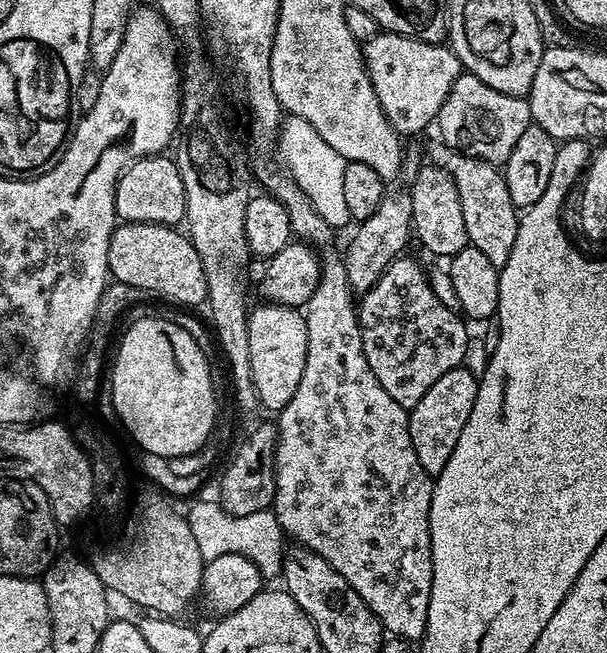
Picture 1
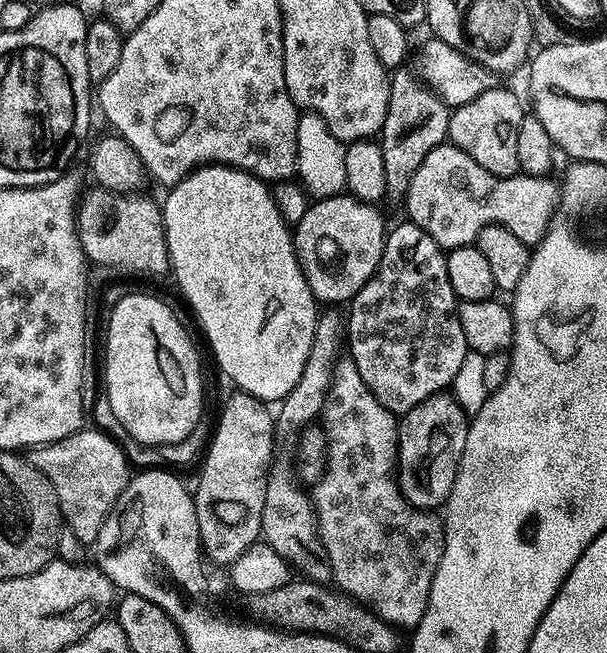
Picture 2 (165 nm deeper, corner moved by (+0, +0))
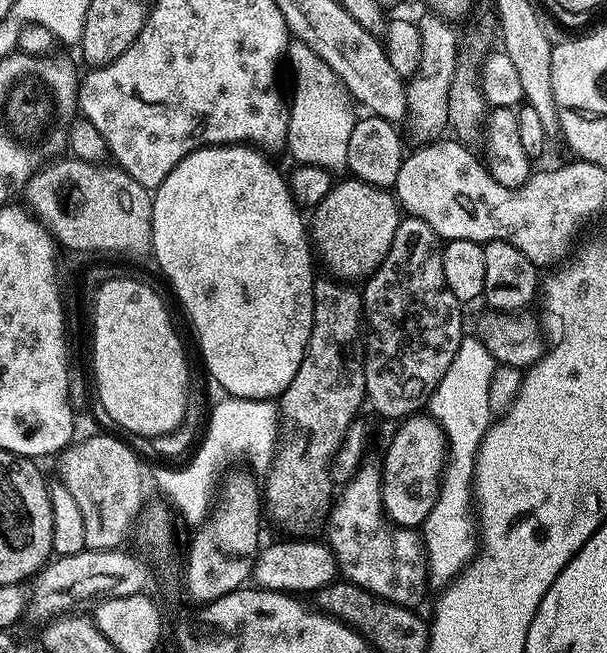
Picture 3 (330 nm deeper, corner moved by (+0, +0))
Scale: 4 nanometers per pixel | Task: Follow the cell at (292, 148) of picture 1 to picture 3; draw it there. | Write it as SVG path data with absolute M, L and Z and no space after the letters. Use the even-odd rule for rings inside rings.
M289 43L286 60L292 63L292 80L296 83L292 96L290 92L286 152L293 156L296 164L322 166L329 170L343 169L348 163L346 150L350 150L350 134L358 119L352 97L334 70L330 70L330 66L326 66L326 62L310 50L310 46Z

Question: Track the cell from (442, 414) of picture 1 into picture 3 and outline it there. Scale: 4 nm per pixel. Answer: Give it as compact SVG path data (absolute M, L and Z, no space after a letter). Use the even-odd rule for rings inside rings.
M414 414L399 425L384 452L380 493L384 515L397 528L419 529L434 510L446 463L446 441L439 424Z

